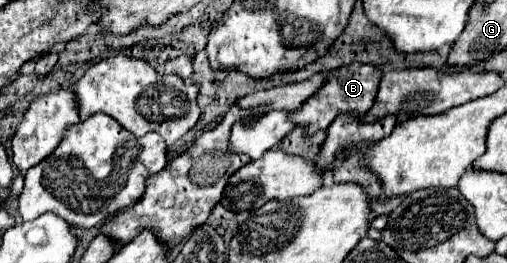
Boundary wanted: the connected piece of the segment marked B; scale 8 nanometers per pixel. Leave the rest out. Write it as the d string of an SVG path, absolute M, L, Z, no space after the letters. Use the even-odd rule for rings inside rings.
M354 62L348 66L342 66L334 72L330 72L330 80L320 88L320 92L316 92L310 100L306 100L306 104L302 104L302 108L298 112L292 112L292 120L296 124L306 124L308 134L316 134L318 130L326 130L334 122L334 118L340 116L342 112L352 110L354 114L362 116L374 104L380 78L382 78L380 68L374 68L370 64Z

